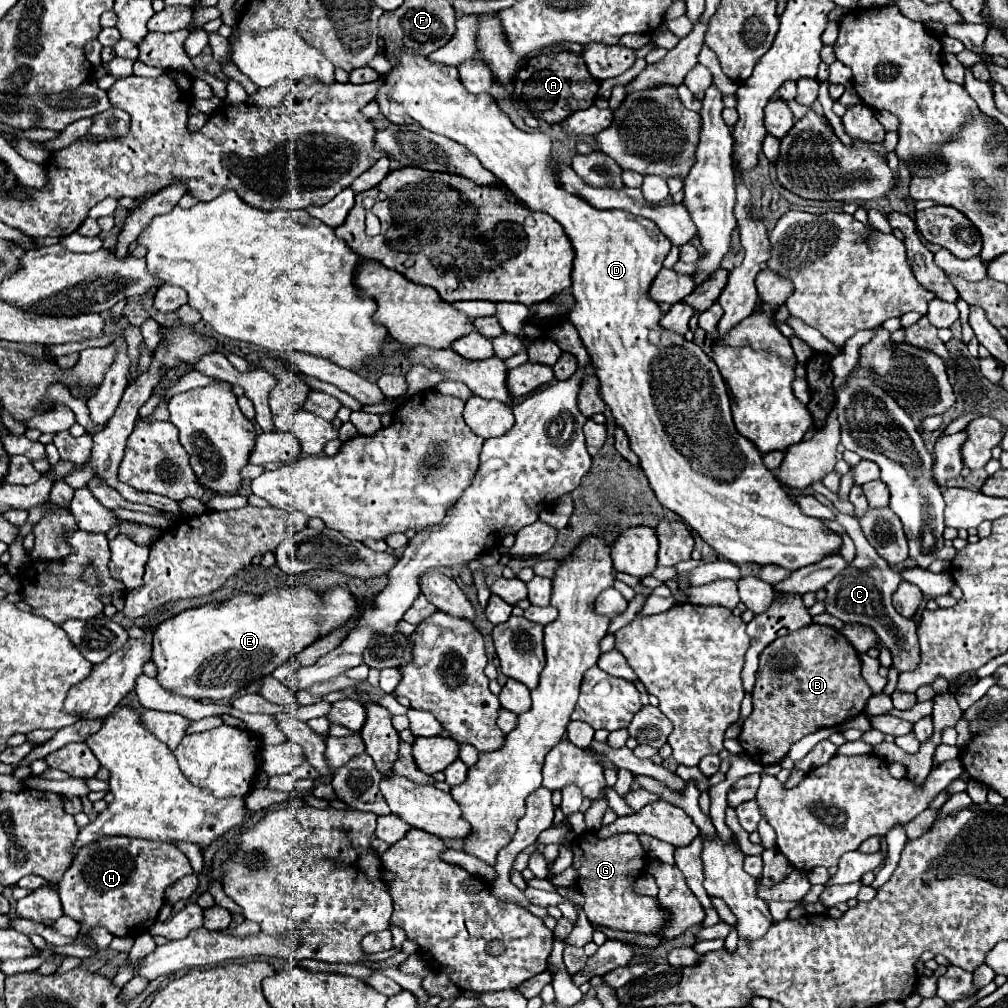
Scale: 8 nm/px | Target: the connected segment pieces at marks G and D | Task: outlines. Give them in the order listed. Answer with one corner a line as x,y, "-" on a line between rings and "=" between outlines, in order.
592,834
592,844
572,844
570,848
574,852
572,868
578,872
576,884
584,896
584,910
592,924
620,932
660,934
668,922
668,912
660,908
660,902
654,896
636,894
632,888
634,880
644,874
648,864
648,854
636,834
616,834
604,840
=
408,50
402,52
396,62
398,66
384,76
386,84
376,96
380,112
390,122
418,124
466,146
484,168
516,194
520,202
532,210
550,214
564,226
576,252
570,288
576,306
570,312
570,322
580,332
580,338
592,356
602,400
612,410
616,424
626,430
630,448
640,458
640,466
660,504
676,512
716,554
734,564
778,564
794,572
838,552
842,538
828,530
818,518
802,514
798,504
782,490
780,482
764,466
758,448
736,432
730,416
728,388
716,364
700,346
684,336
668,332
668,338
664,338
666,330
658,326
662,312
658,304
648,298
648,288
662,270
662,262
672,248
660,228
642,216
632,216
630,212
600,212
598,208
592,208
592,204
584,204
580,196
564,192
560,184
556,186
556,176
552,176
554,158
550,136
546,132
524,132
516,128
490,94
470,94
464,84
460,84
458,68
434,64
424,56
412,56

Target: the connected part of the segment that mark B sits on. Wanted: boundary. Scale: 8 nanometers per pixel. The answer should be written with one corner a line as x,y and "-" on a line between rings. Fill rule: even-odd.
810,624
780,640
774,640
760,654
760,668
752,690
754,710
744,720
740,744
748,758
766,766
778,764
790,744
820,728
832,728
846,718
864,712
870,686
860,676
860,658
842,632
832,626
-
774,680
780,680
776,686

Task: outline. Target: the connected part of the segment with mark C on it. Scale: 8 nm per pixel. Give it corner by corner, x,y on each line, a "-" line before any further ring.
832,508
832,510
836,512
836,522
840,522
840,524
846,528
846,534
854,540
854,544
856,544
856,558
848,564
848,568
844,570
844,574
836,576
830,584
826,584
826,592
828,592
828,596
826,596
826,600
824,600
826,612
832,614
832,616
836,616
836,618
840,618
842,622
852,622
852,624
870,626
870,628
878,634
880,642
890,650
890,654
892,654
892,668
896,668
898,672
910,672
912,668
918,668
918,664
920,664
920,646
918,646
914,622
912,622
910,618
902,618
902,616
894,610
894,606
892,606
892,594
894,594
894,590
896,590
898,584
900,584
898,572
896,572
884,558
880,558
878,552
868,544
868,540
866,540
864,534
860,532
860,524
858,524
856,518
846,516
846,514
840,514
836,508

